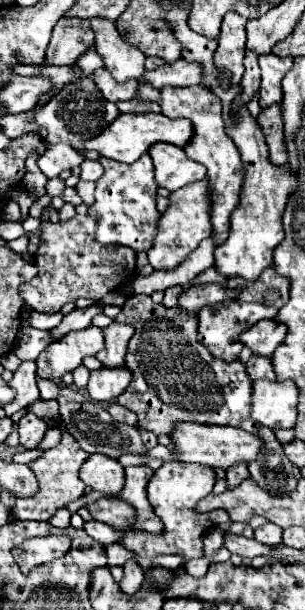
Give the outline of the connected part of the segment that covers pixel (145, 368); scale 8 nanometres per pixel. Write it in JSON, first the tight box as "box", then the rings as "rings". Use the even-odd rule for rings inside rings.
{"box":[114,295,260,435],"rings":[[[130,295],[114,321],[134,327],[126,353],[126,367],[130,365],[132,381],[118,397],[118,403],[138,413],[140,429],[152,431],[154,435],[172,435],[176,423],[182,421],[210,421],[216,425],[240,427],[250,433],[260,429],[260,425],[250,419],[252,381],[244,363],[238,359],[226,363],[212,357],[196,339],[196,315],[190,315],[180,307],[168,309],[158,305],[148,295]],[[208,413],[214,413],[214,419],[208,419]]]}

